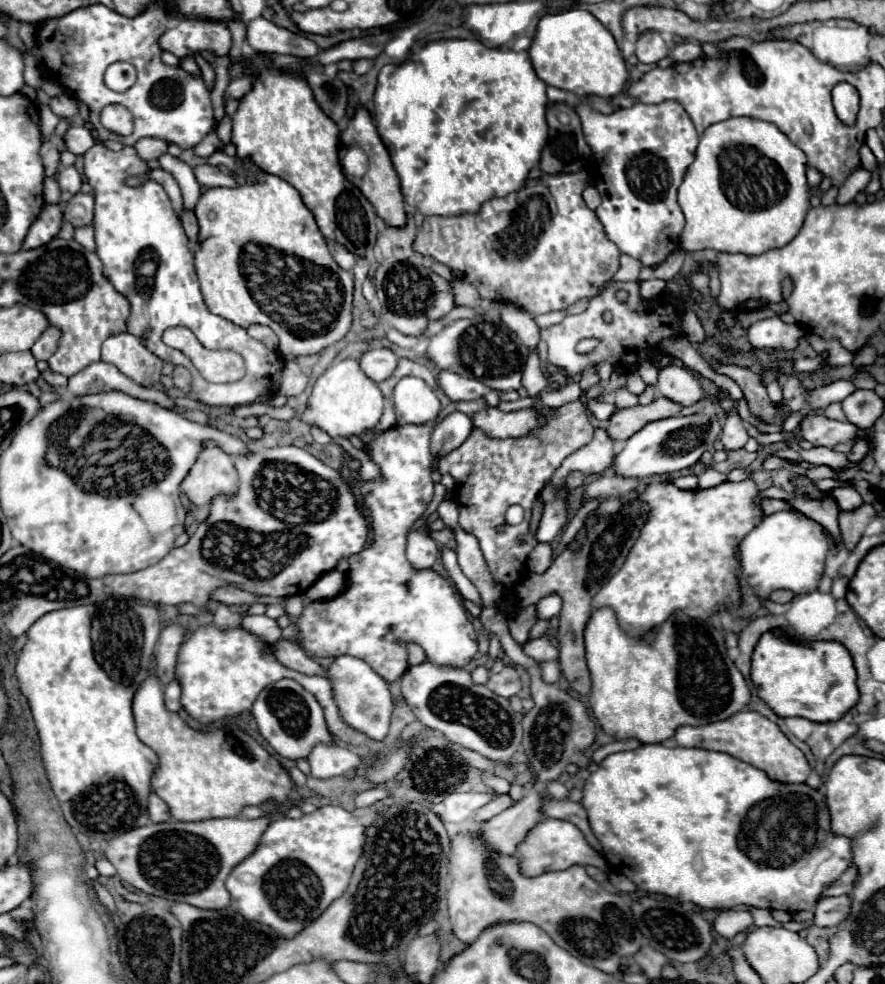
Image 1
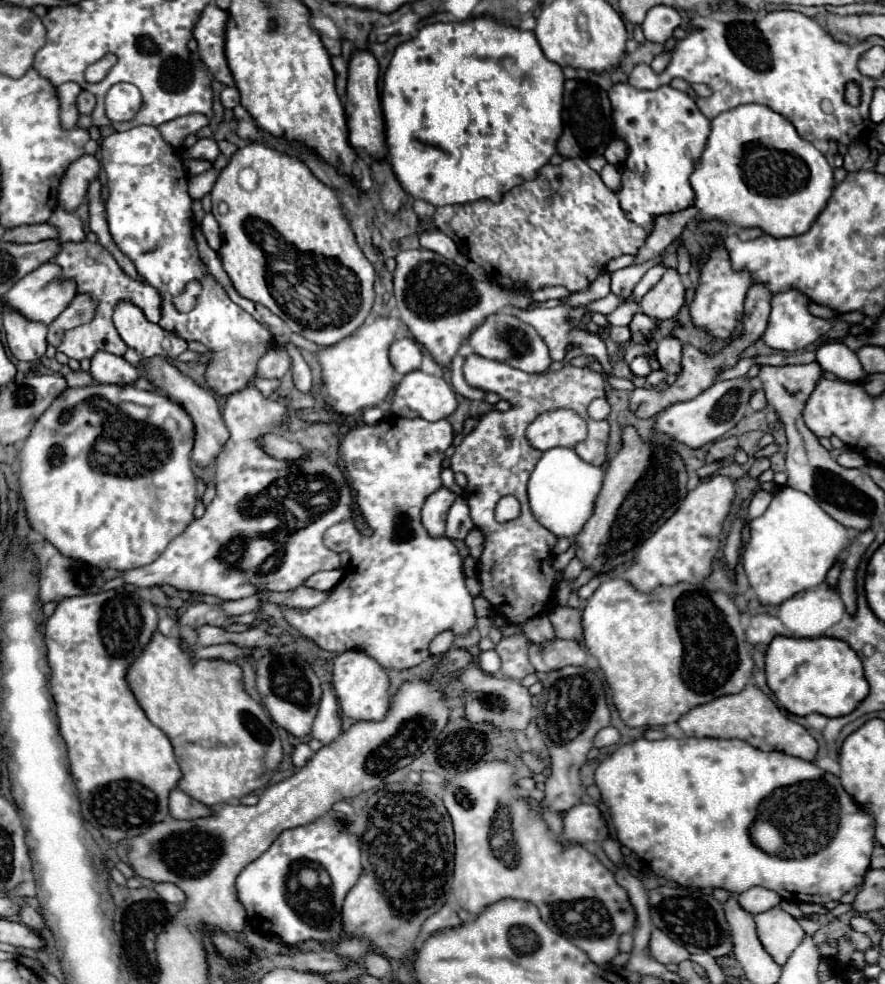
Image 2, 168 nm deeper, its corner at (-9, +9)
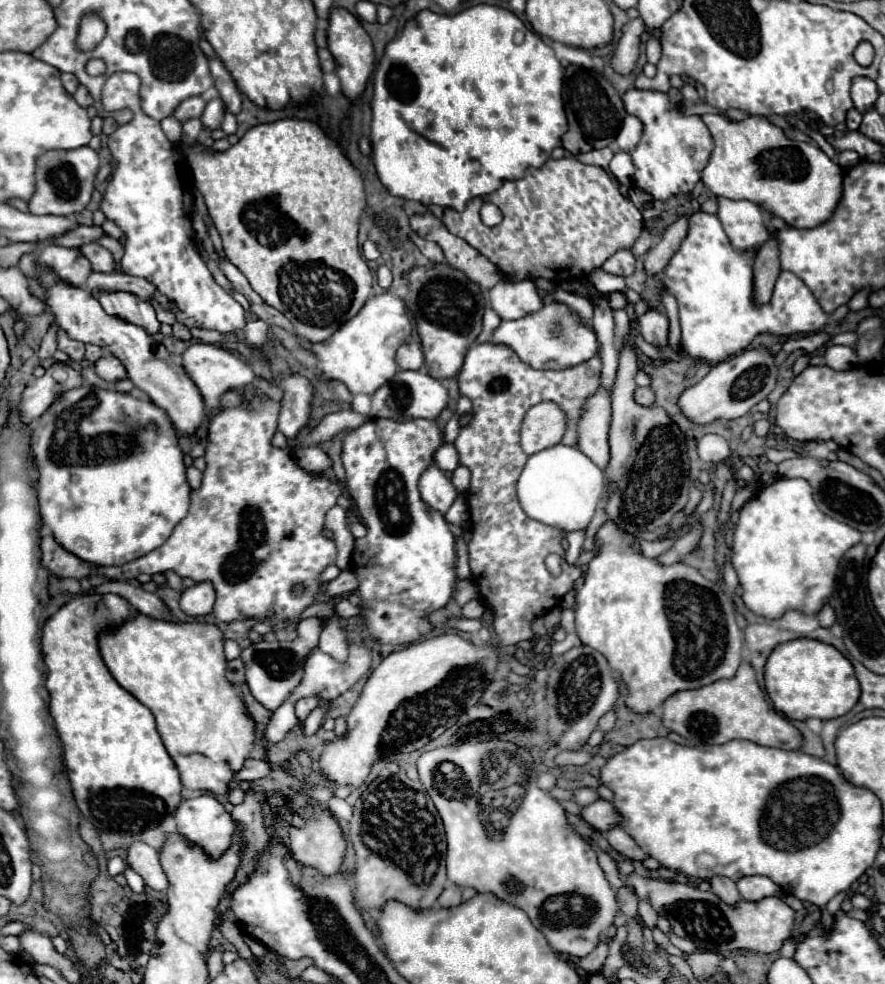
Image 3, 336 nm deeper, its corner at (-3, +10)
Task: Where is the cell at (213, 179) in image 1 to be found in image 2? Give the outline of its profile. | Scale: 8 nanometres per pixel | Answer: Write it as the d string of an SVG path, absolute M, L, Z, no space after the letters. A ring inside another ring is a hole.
M199 139L193 147L183 147L181 149L181 155L185 159L205 159L205 161L215 161L217 155L219 155L219 149L217 149L217 141L215 139Z

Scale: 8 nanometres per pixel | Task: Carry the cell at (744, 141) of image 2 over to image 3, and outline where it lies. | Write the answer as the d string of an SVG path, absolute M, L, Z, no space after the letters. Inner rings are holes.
M705 114L705 126L713 136L713 152L707 166L701 172L701 182L711 192L713 198L729 200L749 200L763 208L765 212L783 218L793 228L815 228L823 224L835 210L841 196L843 170L833 164L827 154L811 142L799 142L785 136L785 132L771 124L765 116L749 116L745 120L731 120L721 114Z

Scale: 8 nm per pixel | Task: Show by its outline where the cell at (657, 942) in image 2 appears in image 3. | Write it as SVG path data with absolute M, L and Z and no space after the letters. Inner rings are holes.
M639 900L639 916L643 918L643 922L647 924L647 928L655 928L657 926L657 916L655 910L651 908L651 904L647 904L647 900Z

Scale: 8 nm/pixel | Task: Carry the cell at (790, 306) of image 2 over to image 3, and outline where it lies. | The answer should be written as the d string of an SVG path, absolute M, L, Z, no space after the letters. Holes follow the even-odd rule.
M695 212L689 218L689 234L681 242L681 248L671 258L663 272L663 284L669 294L677 298L681 308L679 322L683 322L683 336L681 336L681 350L685 350L691 358L699 358L705 362L721 362L731 354L737 354L747 348L747 344L757 334L771 334L771 336L793 336L793 334L813 334L819 332L827 324L827 314L811 294L811 290L791 272L781 272L779 282L775 284L771 302L765 306L753 304L753 265L756 253L735 252L723 232L723 226L715 214Z

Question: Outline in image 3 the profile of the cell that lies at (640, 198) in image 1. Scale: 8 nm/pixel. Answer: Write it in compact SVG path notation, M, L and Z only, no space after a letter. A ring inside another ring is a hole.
M631 88L625 94L621 94L625 112L639 118L643 124L643 134L639 144L635 146L635 150L631 152L633 164L635 164L635 186L647 194L651 194L653 200L669 200L671 196L679 196L679 194L689 194L693 190L693 186L699 182L701 178L701 170L707 166L709 154L711 154L711 134L707 130L707 126L703 124L701 116L687 116L683 112L681 106L673 104L671 96L667 92L655 92L655 90L637 90Z

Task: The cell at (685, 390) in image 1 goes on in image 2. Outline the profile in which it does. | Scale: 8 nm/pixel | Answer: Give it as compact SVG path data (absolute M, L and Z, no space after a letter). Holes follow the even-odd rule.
M673 335L661 337L657 345L657 361L663 371L679 373L681 371L681 341Z

